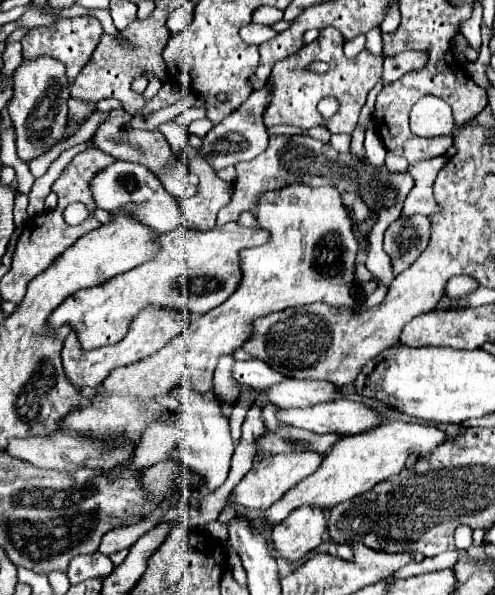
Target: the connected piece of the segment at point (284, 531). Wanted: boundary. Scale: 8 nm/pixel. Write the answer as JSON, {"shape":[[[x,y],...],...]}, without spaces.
{"shape":[[[298,507],[298,511],[290,513],[272,533],[272,545],[276,551],[288,559],[296,561],[310,549],[322,543],[322,535],[326,533],[326,511],[318,511],[318,507]]]}

